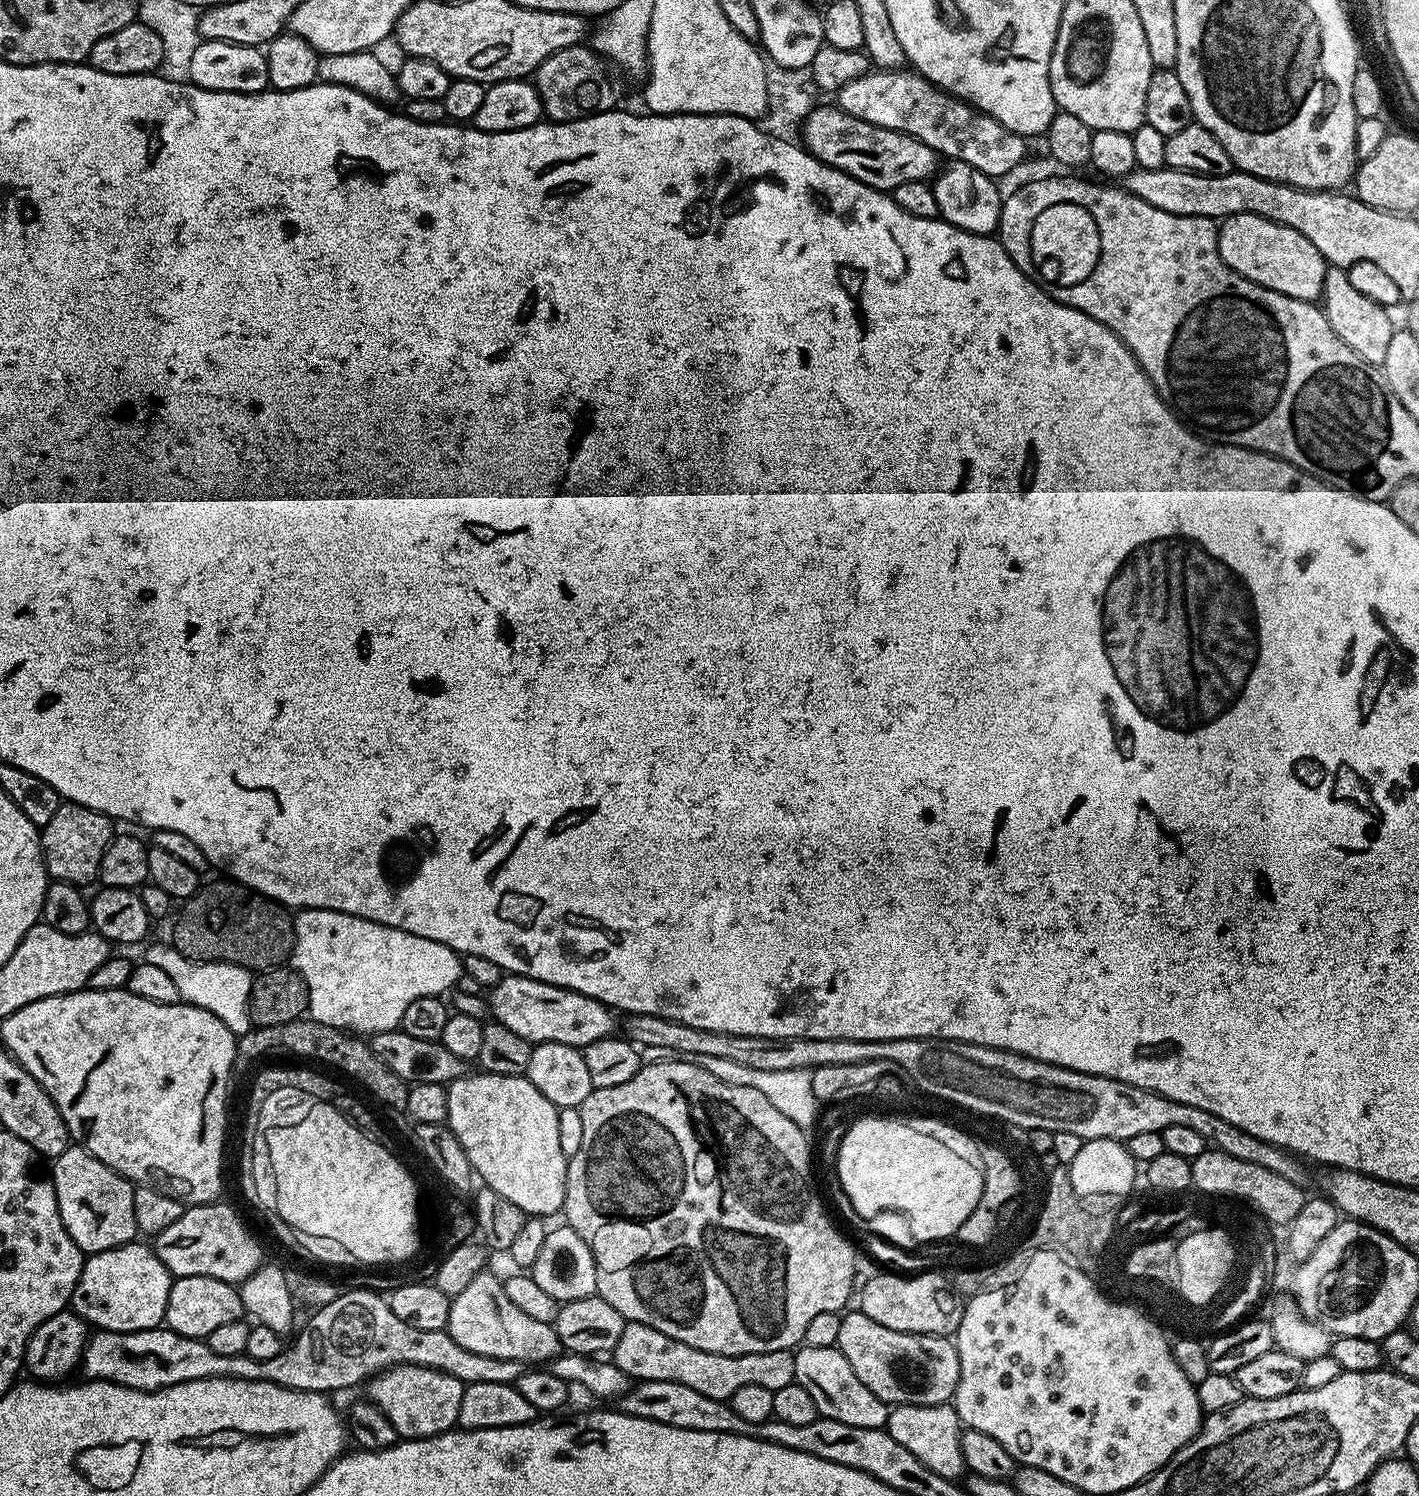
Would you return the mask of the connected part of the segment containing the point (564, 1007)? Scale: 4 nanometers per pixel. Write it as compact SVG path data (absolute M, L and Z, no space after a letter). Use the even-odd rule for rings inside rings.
M505 975L500 983L490 992L490 1010L495 1023L514 1030L514 1034L521 1035L533 1044L546 1042L562 1042L566 1046L583 1049L590 1042L598 1042L602 1038L613 1035L612 1016L608 1005L590 998L586 994L578 994L569 988L559 988L541 980L532 980L529 976Z

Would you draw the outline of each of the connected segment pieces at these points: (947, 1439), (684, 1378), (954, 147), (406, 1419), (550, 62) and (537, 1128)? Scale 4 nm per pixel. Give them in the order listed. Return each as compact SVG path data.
M951 1403L935 1404L930 1407L913 1404L895 1405L889 1411L884 1428L896 1442L905 1446L906 1450L936 1474L941 1474L947 1480L956 1480L963 1475L964 1459L960 1454L962 1425Z
M631 1322L625 1323L622 1338L618 1338L614 1349L615 1364L635 1381L682 1382L682 1386L690 1386L690 1390L698 1390L698 1394L706 1394L706 1398L725 1402L731 1401L734 1390L742 1386L766 1386L766 1390L772 1393L782 1390L782 1386L790 1386L796 1378L795 1361L795 1355L789 1350L741 1356L710 1354L706 1350L686 1346L686 1342L678 1342L650 1326Z
M870 70L867 75L846 85L841 92L835 93L834 100L843 112L854 118L918 138L941 157L948 156L944 158L949 161L966 162L974 166L974 170L982 170L982 174L993 178L1001 178L1000 176L1006 175L1007 172L1014 171L1028 152L1027 146L1024 145L1027 144L1025 137L1002 126L1002 122L990 118L985 112L979 112L964 100L959 100L951 92L943 92L941 88L937 88L935 84L912 70Z
M397 1364L367 1381L366 1396L371 1403L380 1407L386 1418L390 1418L397 1437L424 1440L457 1427L458 1406L462 1406L465 1387L462 1381L445 1372L417 1364Z
M583 43L550 54L536 68L534 83L542 98L544 116L549 121L565 124L593 116L595 112L610 112L620 100L620 88L612 81L609 61Z
M469 1074L447 1085L448 1111L447 1125L462 1142L466 1158L472 1164L473 1173L480 1176L485 1185L493 1188L502 1198L510 1198L532 1218L549 1218L564 1207L566 1178L568 1177L569 1157L562 1154L562 1145L558 1142L558 1109L536 1089L527 1075L494 1076L491 1074Z

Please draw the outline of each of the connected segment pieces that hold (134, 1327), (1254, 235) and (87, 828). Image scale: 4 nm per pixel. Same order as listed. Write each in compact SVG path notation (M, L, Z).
M133 1242L105 1252L94 1252L85 1259L84 1269L80 1272L70 1301L71 1311L75 1312L85 1324L105 1332L137 1332L147 1328L158 1328L164 1324L166 1302L170 1298L174 1277L158 1258L155 1247L148 1245L147 1248L140 1243Z
M1238 214L1230 216L1218 228L1220 234L1220 253L1226 266L1233 268L1240 276L1261 284L1264 288L1274 290L1278 294L1286 294L1299 300L1319 301L1324 294L1324 276L1328 273L1329 265L1324 256L1310 242L1310 238L1302 238L1298 230L1290 230L1290 226L1282 226L1273 220L1262 218L1258 214Z
M61 803L58 814L54 814L54 818L50 818L50 822L46 822L46 826L40 833L40 847L44 849L44 864L48 868L49 877L53 881L65 880L67 884L77 886L84 886L87 880L95 881L100 875L100 863L114 835L112 827L114 827L113 821L100 812L90 810L81 804Z

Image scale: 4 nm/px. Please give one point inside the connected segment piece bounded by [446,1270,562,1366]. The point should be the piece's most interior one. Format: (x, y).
(481, 1318)

